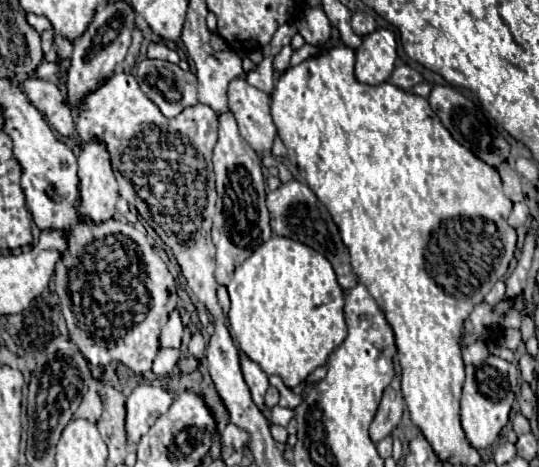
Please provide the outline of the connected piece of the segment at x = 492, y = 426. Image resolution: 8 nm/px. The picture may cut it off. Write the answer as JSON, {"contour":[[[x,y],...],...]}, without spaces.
{"contour":[[[489,355],[479,365],[467,365],[465,371],[467,371],[467,379],[465,379],[460,399],[461,427],[465,431],[467,441],[475,449],[487,449],[495,443],[501,429],[509,421],[509,411],[515,401],[519,371],[513,363],[501,361],[495,355]]]}

